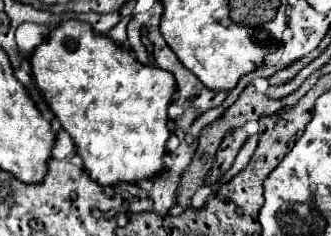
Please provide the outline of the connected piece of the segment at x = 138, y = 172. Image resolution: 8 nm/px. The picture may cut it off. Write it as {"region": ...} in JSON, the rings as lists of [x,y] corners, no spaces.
{"region":[[[77,19],[61,21],[55,29],[51,29],[51,37],[43,39],[43,43],[33,49],[29,61],[35,85],[43,91],[43,97],[61,127],[71,135],[75,151],[81,157],[87,175],[95,183],[135,183],[163,171],[161,157],[167,153],[165,141],[171,135],[167,127],[167,105],[171,103],[171,93],[175,91],[175,79],[169,71],[139,63],[119,43],[107,35],[95,33],[89,23]]]}

